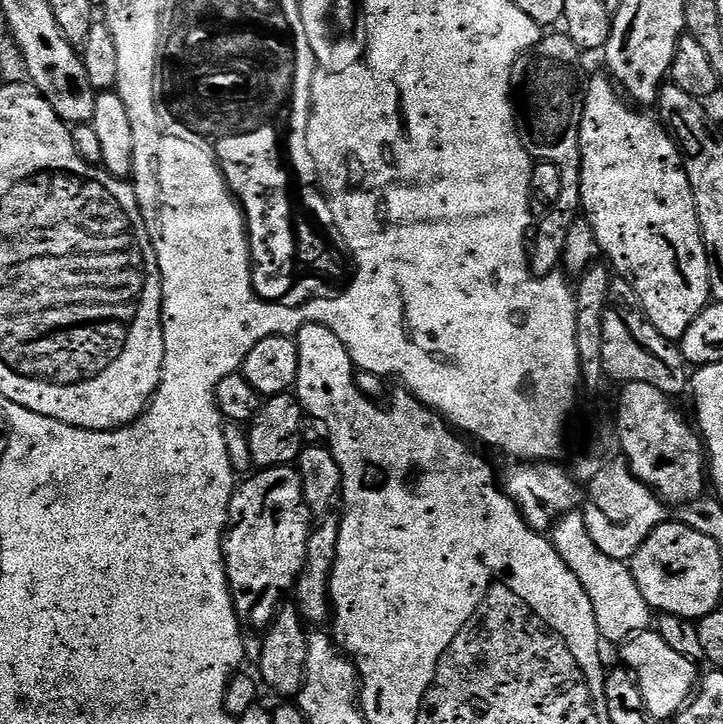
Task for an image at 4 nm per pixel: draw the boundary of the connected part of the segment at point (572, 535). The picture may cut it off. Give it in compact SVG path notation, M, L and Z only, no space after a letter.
M583 511L566 513L558 519L551 528L550 539L562 562L566 562L566 566L576 575L578 582L582 582L594 606L598 630L605 641L623 642L639 632L649 631L654 620L654 610L648 605L646 598L642 598L642 590L638 590L638 582L634 582L631 567L623 560L607 557L594 544L588 536Z

